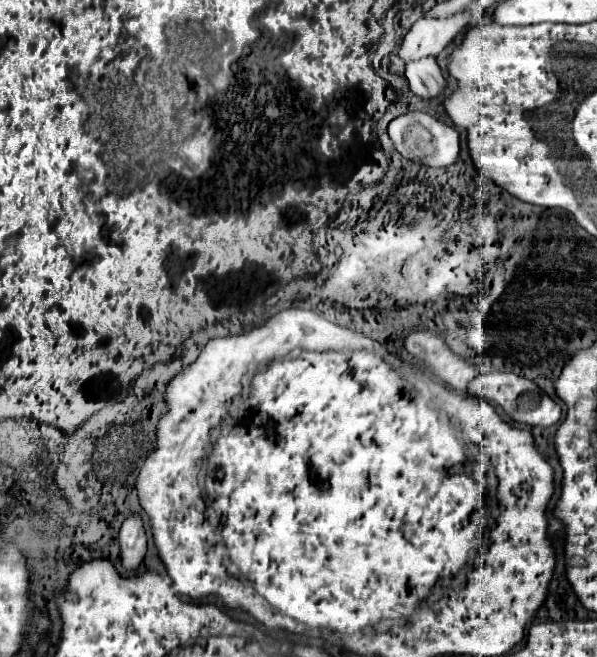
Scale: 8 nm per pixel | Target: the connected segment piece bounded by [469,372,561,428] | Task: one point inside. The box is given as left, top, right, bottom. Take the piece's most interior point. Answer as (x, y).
(521, 398)

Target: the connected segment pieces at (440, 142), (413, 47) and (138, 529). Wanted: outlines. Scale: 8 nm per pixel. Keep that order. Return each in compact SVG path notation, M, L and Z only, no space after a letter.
M409 112L409 114L395 118L389 124L389 138L393 140L395 150L401 156L405 156L413 162L419 162L423 166L445 168L445 166L455 164L457 156L459 156L459 132L423 112Z
M469 14L451 16L447 20L417 20L401 42L397 56L403 62L421 58L437 58L469 24Z
M129 516L119 530L119 558L125 570L137 570L147 552L147 536L139 516Z

